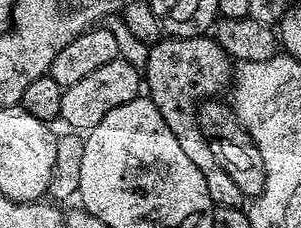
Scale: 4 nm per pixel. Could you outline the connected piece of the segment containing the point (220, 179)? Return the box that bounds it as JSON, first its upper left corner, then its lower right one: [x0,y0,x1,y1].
[145,36,245,207]

